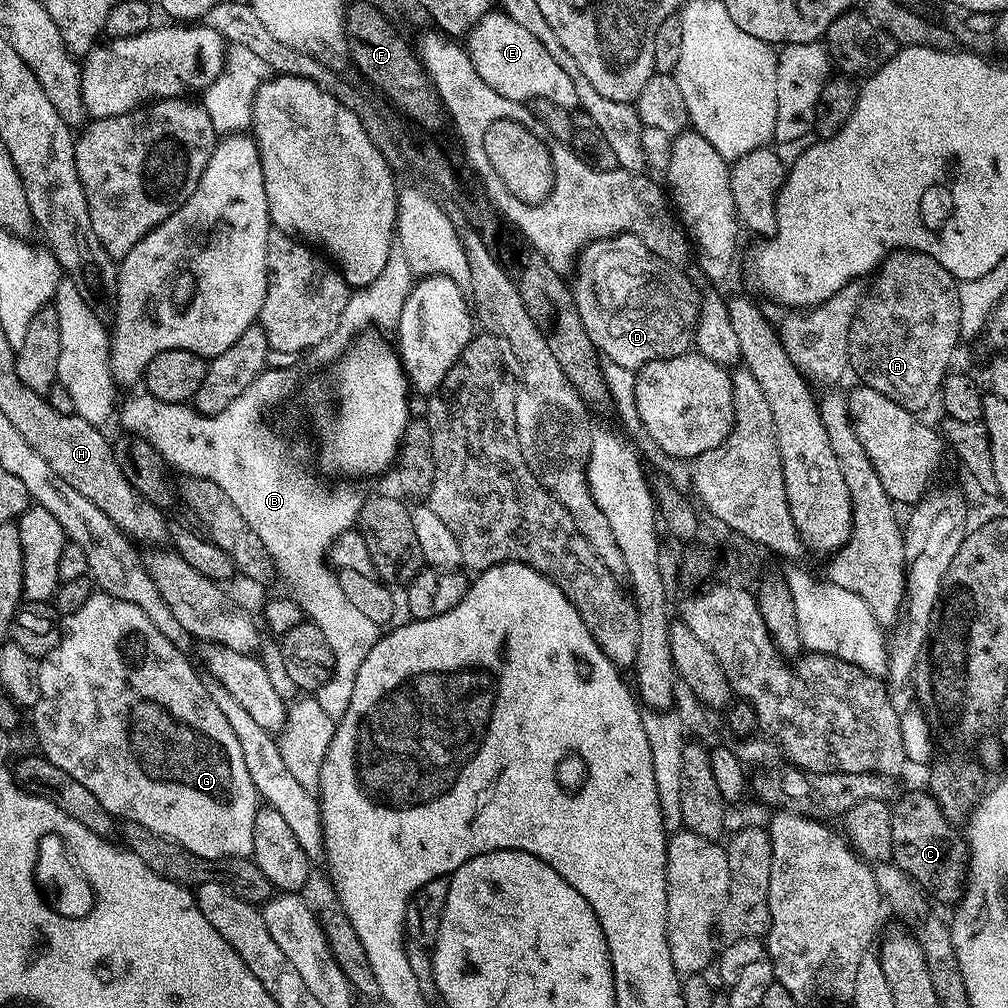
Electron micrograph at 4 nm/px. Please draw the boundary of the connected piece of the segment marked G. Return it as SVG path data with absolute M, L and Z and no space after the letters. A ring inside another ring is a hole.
M99 590L82 606L82 610L74 610L74 614L63 617L60 629L60 641L48 656L40 660L38 686L40 697L30 710L32 728L36 731L36 740L40 743L39 751L45 760L54 762L61 770L66 770L74 782L82 782L98 802L113 818L121 821L138 822L138 826L146 826L146 830L154 830L154 834L172 840L178 846L190 850L190 854L198 854L198 858L221 860L222 858L248 858L254 850L254 818L258 809L258 797L254 782L250 782L250 773L246 770L246 762L242 758L242 746L238 746L238 737L230 730L230 722L222 715L222 710L214 706L210 694L206 690L201 673L192 669L185 653L176 648L166 637L138 610L131 602L122 602L122 598L114 598Z

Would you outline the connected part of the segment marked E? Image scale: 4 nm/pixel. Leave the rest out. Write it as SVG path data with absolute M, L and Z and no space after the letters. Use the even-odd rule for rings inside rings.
M489 10L470 29L466 37L466 51L474 70L478 70L478 78L482 78L486 86L498 90L498 94L506 98L521 102L545 100L554 102L554 106L562 106L569 110L575 109L578 105L578 93L574 91L574 82L570 74L566 74L562 66L558 66L554 54L550 54L550 50L546 50L546 46L542 46L542 42L538 42L538 38L534 38L530 30L525 30L519 22L514 22L514 18L510 18L503 10Z

